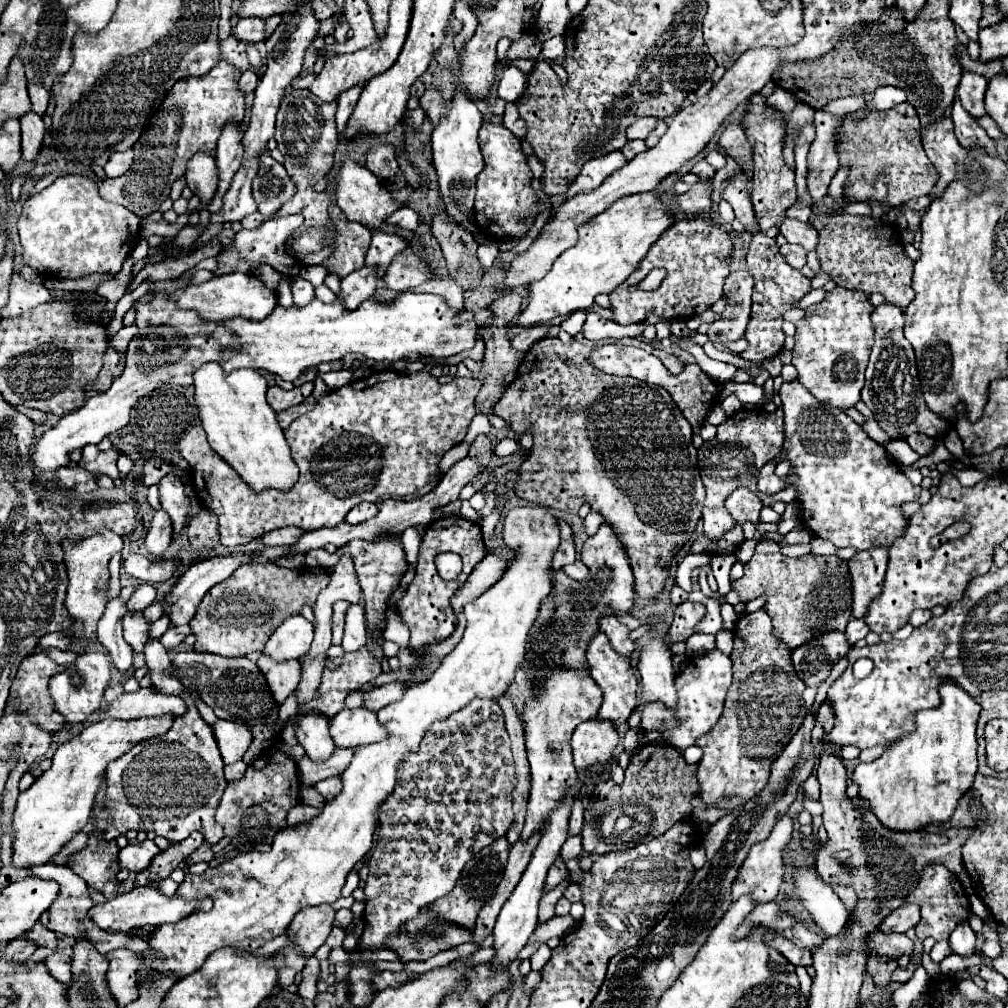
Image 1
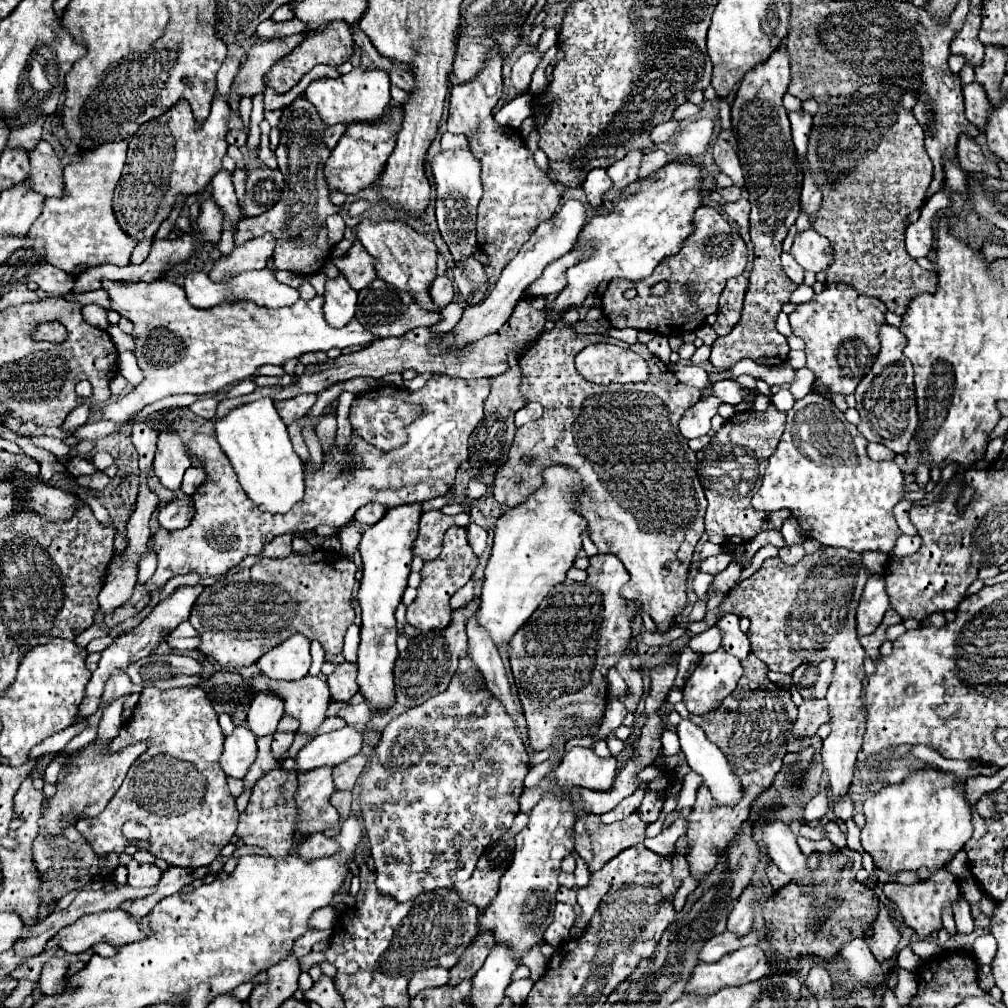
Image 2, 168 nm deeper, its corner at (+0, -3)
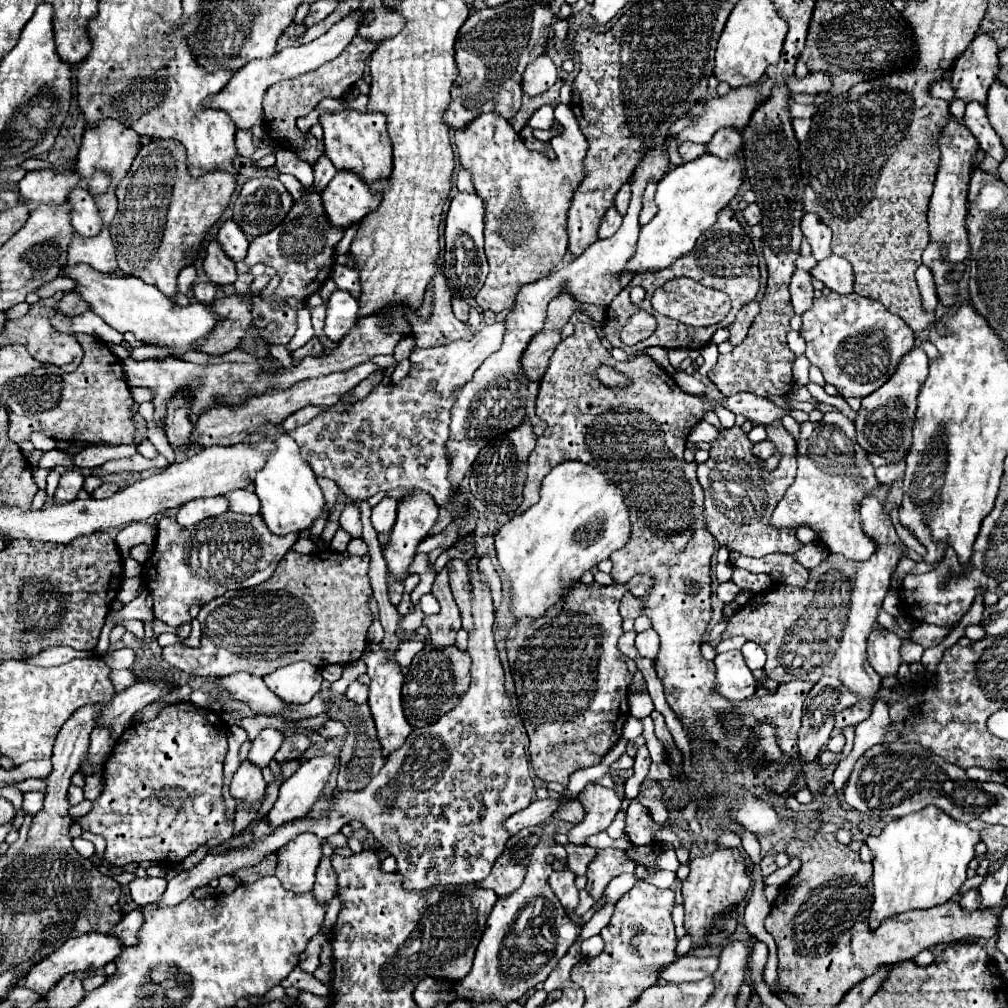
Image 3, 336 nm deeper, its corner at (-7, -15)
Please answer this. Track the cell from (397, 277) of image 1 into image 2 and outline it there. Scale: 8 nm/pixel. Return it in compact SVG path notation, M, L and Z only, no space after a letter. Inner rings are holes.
M436 276L436 280L432 282L432 288L430 288L430 294L432 294L432 300L436 306L440 306L440 308L448 306L454 300L452 280L448 276Z

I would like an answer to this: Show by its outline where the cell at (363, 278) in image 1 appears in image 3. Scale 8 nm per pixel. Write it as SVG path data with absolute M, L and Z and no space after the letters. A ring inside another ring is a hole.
M335 290L327 304L327 318L325 318L325 334L339 342L345 338L349 330L355 328L359 320L359 302L349 292Z

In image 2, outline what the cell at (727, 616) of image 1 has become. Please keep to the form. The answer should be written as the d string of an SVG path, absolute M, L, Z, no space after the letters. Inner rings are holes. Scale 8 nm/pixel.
M724 616L716 626L722 628L724 638L722 638L722 648L730 654L734 654L736 658L744 660L750 654L750 640L748 636L740 630L738 626L738 618L734 616Z

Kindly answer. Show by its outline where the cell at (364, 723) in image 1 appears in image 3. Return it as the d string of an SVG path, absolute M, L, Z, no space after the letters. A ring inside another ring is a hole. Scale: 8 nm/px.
M329 752L305 760L299 770L281 784L279 798L267 814L269 822L273 826L281 826L305 816L313 808L317 792L323 788L323 784L327 784L331 772L337 768L337 762L339 756Z

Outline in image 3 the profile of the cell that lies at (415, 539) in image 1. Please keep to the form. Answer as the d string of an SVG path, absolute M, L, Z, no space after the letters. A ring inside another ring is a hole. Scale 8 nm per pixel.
M423 594L421 600L419 600L419 608L425 612L425 614L435 614L439 610L439 604L435 600L435 596L431 594Z

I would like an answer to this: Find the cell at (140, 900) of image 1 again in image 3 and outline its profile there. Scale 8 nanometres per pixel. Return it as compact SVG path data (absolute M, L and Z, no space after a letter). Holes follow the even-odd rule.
M87 932L83 936L71 938L67 940L61 948L57 948L51 956L43 958L39 964L35 964L31 968L31 972L25 976L25 986L39 992L41 996L45 996L59 978L63 978L69 972L91 972L97 968L103 968L107 962L113 962L121 952L123 952L123 944L119 944L119 940L115 940L115 936L111 934L101 934L101 932Z

